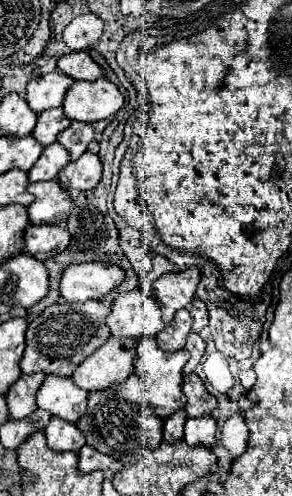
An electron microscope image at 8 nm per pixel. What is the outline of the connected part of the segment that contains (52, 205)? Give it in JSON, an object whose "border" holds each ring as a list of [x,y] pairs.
{"border":[[[55,180],[29,184],[29,192],[35,196],[33,204],[27,208],[31,224],[55,224],[69,218],[73,200]]]}

